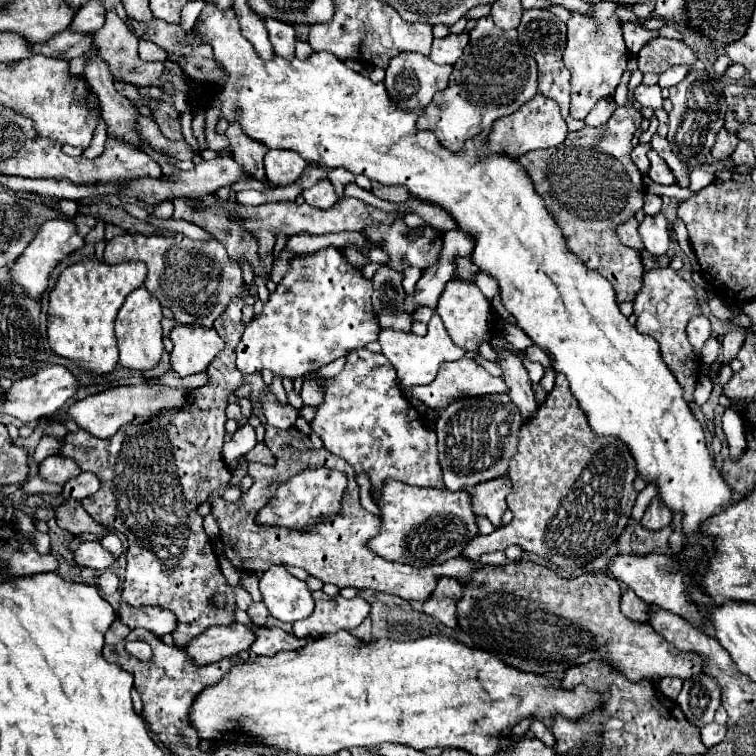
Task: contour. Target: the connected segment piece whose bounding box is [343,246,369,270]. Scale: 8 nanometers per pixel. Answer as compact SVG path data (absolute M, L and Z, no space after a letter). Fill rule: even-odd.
M345 246L343 252L345 252L345 258L347 258L355 268L359 268L359 270L369 262L369 258L367 258L365 254L361 254L355 246Z

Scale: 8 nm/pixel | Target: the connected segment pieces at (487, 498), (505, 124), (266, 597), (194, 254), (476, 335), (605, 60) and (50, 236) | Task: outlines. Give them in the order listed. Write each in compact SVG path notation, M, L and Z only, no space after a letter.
M501 476L497 480L489 480L485 484L477 484L467 490L473 496L473 508L477 516L485 516L491 520L495 528L501 528L501 516L507 510L507 494L511 492L509 476Z
M537 94L537 96L533 96L533 100L529 100L529 104L523 104L517 112L513 112L513 114L497 120L497 124L493 124L487 150L491 150L491 152L505 150L507 154L519 158L537 148L553 148L553 146L561 144L565 140L565 136L567 136L567 126L565 126L565 120L561 118L557 102L551 98L545 98L543 94Z
M271 566L259 580L259 588L267 610L281 622L307 618L315 608L307 582L291 576L285 566Z
M121 234L107 242L105 260L109 264L125 260L143 260L149 268L145 278L145 288L163 304L175 312L175 320L181 324L201 324L213 326L215 318L225 310L229 298L235 294L253 304L253 298L241 292L243 274L237 262L229 258L223 244L217 240L211 242L193 242L183 234L173 236L145 236L145 234Z
M449 280L437 304L437 314L441 316L453 344L463 348L465 352L479 350L483 342L491 340L491 306L483 296L483 292L477 288L477 284L469 284L463 280Z
M595 4L595 18L585 18L579 12L571 12L567 22L567 46L563 52L563 64L571 72L571 116L583 120L591 108L607 96L613 96L623 72L627 70L627 46L623 32L617 26L617 4Z
M49 220L45 222L37 236L33 238L33 242L27 246L27 250L13 262L9 276L11 276L11 284L21 286L23 294L29 296L31 300L39 300L41 294L47 288L47 278L51 274L51 270L73 250L79 250L83 246L83 238L77 236L73 224L69 224L69 220Z

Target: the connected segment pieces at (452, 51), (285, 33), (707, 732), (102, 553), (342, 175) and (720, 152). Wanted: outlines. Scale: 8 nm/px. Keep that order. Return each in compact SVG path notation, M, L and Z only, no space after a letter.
M469 32L437 38L433 42L433 50L429 58L435 64L455 64L455 60L463 54L463 48L467 46L467 42L469 42Z
M265 20L271 44L277 52L277 56L289 58L295 56L295 30L287 24L277 24L277 20Z
M717 722L707 724L707 728L701 728L701 740L703 740L703 744L707 748L711 748L711 746L719 744L725 738L725 732L727 732L727 728L725 726L719 726Z
M93 540L93 542L85 542L85 544L81 544L81 548L77 548L75 562L79 566L87 566L87 568L95 568L95 570L103 572L107 568L113 568L119 562L119 556L113 556L97 540Z
M335 168L335 170L329 170L329 180L331 184L335 186L335 192L339 198L343 198L343 186L353 182L353 174L349 170L341 170L341 168Z
M721 130L717 134L717 140L715 140L713 148L711 148L711 156L715 160L727 160L733 154L735 146L737 146L737 136L727 132L727 130Z

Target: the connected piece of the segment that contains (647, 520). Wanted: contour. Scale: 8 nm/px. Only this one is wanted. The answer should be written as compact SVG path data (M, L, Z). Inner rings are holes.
M653 498L651 504L645 510L645 516L643 516L641 524L643 524L643 528L647 528L651 532L657 532L657 530L663 530L665 526L671 524L671 516L673 516L671 510L665 508L665 504L661 504L659 498Z

